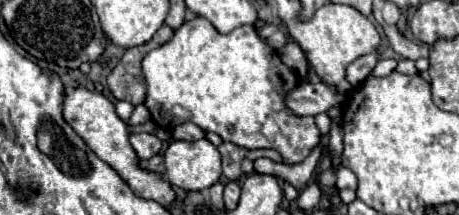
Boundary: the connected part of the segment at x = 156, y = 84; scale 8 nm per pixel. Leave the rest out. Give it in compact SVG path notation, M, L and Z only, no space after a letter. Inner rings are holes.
M198 16L190 22L184 22L166 44L148 52L142 60L142 72L148 82L148 94L144 104L150 110L150 116L156 126L174 128L182 122L194 122L204 132L214 132L224 142L232 142L246 150L272 148L282 156L284 164L302 162L320 142L320 130L314 124L314 116L298 116L286 106L286 94L298 86L296 74L256 34L254 26L240 26L230 34L220 34L206 18ZM266 118L274 118L274 122L280 126L280 132L274 142L270 142L260 132Z

